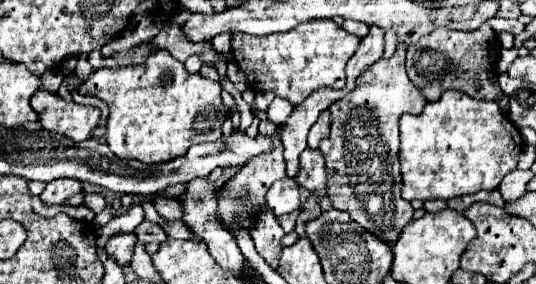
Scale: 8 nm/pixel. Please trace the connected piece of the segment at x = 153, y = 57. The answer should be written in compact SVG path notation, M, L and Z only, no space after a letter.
M153 50L153 52L147 56L147 60L145 60L143 64L137 64L137 66L99 68L97 72L93 72L93 74L89 76L87 82L81 84L81 94L91 94L91 96L97 96L97 98L101 98L101 100L107 102L107 106L109 106L111 112L109 112L109 118L107 118L107 134L105 134L105 138L107 138L107 144L109 144L111 152L117 154L119 158L135 158L135 160L141 160L141 162L147 162L147 164L153 164L153 162L167 162L167 160L171 160L171 158L177 158L179 154L185 154L191 144L217 140L219 134L221 134L221 124L223 124L223 120L225 120L225 116L227 116L227 114L225 114L223 100L221 100L221 84L203 78L201 74L189 74L189 72L185 70L183 62L175 60L167 50Z

